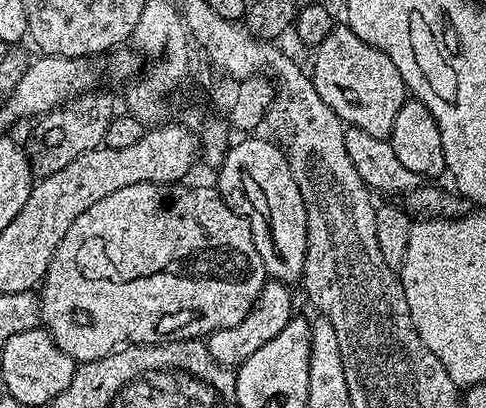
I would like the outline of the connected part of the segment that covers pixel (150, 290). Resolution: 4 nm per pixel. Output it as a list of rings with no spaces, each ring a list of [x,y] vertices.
[[[156,182],[128,184],[128,188],[119,188],[117,192],[104,196],[104,200],[96,200],[96,204],[80,212],[80,216],[72,220],[72,228],[64,232],[64,240],[60,240],[48,264],[48,272],[40,283],[41,325],[56,340],[56,344],[64,352],[68,352],[68,356],[74,358],[75,363],[100,360],[127,344],[156,346],[160,342],[179,342],[182,338],[202,340],[217,330],[232,328],[232,324],[240,324],[240,320],[244,320],[244,316],[248,316],[248,312],[258,303],[260,292],[266,287],[268,275],[264,268],[264,260],[260,260],[260,252],[256,252],[250,223],[223,200],[217,189],[186,185]]]

